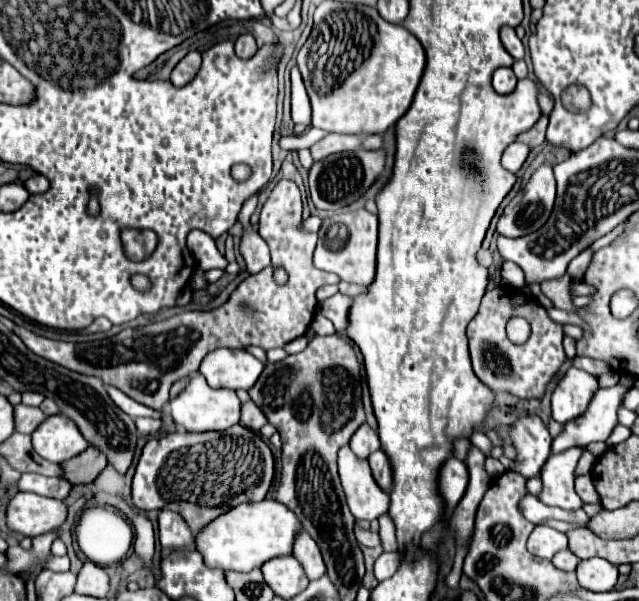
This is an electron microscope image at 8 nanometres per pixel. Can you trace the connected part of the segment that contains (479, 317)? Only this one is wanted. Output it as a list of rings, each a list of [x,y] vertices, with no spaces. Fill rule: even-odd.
[[[491,288],[485,292],[479,312],[467,326],[469,338],[469,354],[473,362],[473,372],[477,378],[497,392],[509,392],[519,398],[541,398],[545,394],[547,384],[567,360],[561,340],[563,330],[561,324],[553,322],[541,304],[525,302],[523,306],[511,306],[511,290],[507,288]],[[521,316],[531,324],[531,336],[525,344],[515,346],[505,336],[505,324],[509,318]]]

